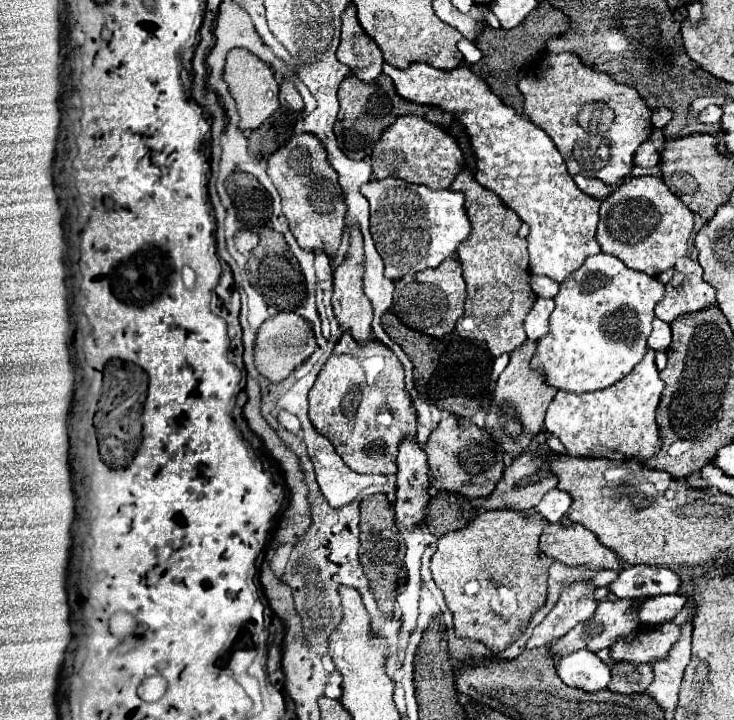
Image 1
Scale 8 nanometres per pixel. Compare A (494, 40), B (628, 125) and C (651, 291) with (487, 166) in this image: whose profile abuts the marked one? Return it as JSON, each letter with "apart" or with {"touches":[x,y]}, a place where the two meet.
{"A":{"touches":[494,92]},"B":{"touches":[551,140]},"C":{"touches":[579,267]}}

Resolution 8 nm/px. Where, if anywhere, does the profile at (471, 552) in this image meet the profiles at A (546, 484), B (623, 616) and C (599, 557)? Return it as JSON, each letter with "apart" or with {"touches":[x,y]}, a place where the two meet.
{"A":{"touches":[504,509]},"B":"apart","C":{"touches":[540,548]}}

